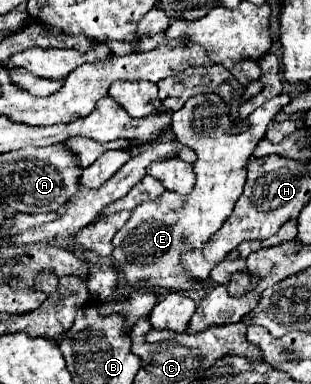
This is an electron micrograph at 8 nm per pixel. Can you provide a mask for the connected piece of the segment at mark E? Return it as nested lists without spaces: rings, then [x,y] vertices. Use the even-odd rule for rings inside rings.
[[[205,92],[191,96],[185,106],[173,112],[171,132],[175,140],[193,148],[197,154],[195,160],[195,186],[189,196],[181,196],[179,192],[165,190],[157,200],[145,200],[137,208],[131,210],[131,218],[125,228],[117,232],[113,238],[113,254],[111,258],[117,262],[117,268],[125,274],[125,282],[131,288],[149,288],[161,286],[169,290],[197,290],[199,282],[193,282],[183,272],[179,264],[179,254],[189,248],[199,248],[209,240],[213,232],[217,232],[223,222],[229,218],[237,198],[243,192],[245,184],[245,164],[251,158],[257,142],[263,138],[273,116],[291,102],[289,94],[275,96],[267,100],[263,106],[255,108],[243,122],[229,116],[229,104],[221,100],[215,92]],[[239,124],[245,124],[241,132],[231,132]]]

